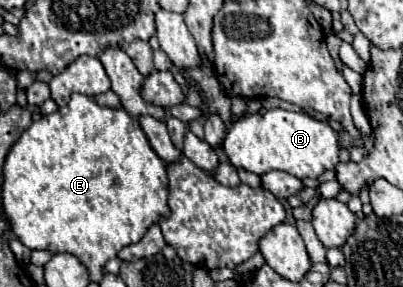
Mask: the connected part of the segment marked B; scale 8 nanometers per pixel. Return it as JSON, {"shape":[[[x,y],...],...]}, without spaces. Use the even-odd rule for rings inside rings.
{"shape":[[[270,109],[264,115],[256,113],[232,123],[224,139],[224,153],[236,169],[242,167],[256,175],[278,169],[298,179],[318,179],[324,171],[338,165],[340,135],[328,123],[316,121],[302,111]]]}

